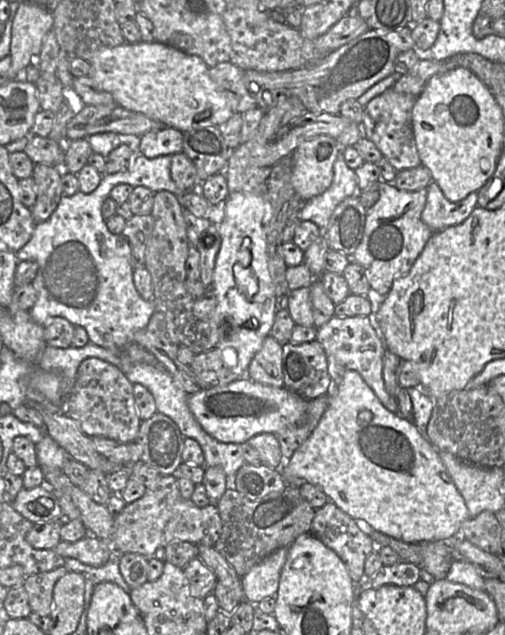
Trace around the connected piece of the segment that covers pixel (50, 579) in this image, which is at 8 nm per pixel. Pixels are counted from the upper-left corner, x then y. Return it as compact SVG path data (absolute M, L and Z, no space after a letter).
M60 566L51 571L26 577L23 586L28 595L31 612L36 612L39 615L50 615L55 584L66 572L66 567Z

